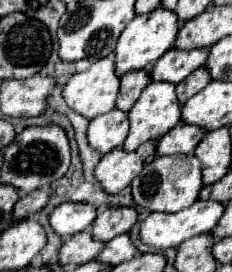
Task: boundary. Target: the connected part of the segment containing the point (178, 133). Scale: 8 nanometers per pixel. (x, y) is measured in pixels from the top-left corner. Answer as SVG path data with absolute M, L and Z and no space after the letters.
M179 123L177 127L173 127L173 131L169 131L167 135L163 135L155 149L157 155L187 155L193 153L193 149L197 147L199 139L203 137L203 131L197 131L197 127L185 127L185 123Z

